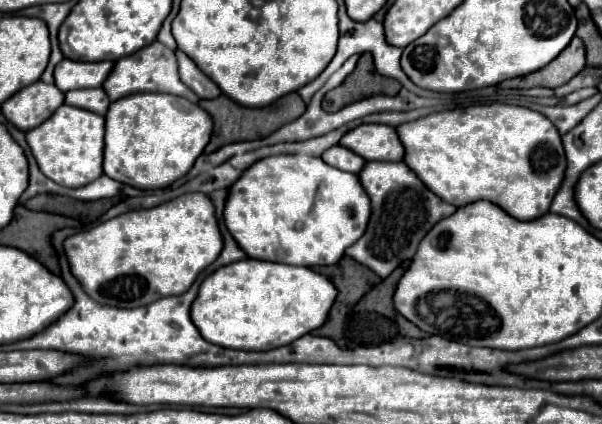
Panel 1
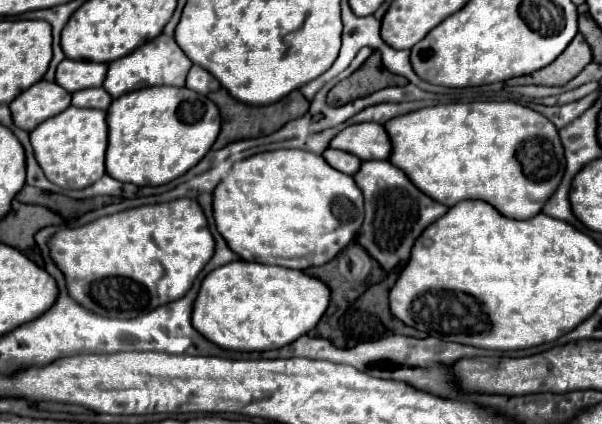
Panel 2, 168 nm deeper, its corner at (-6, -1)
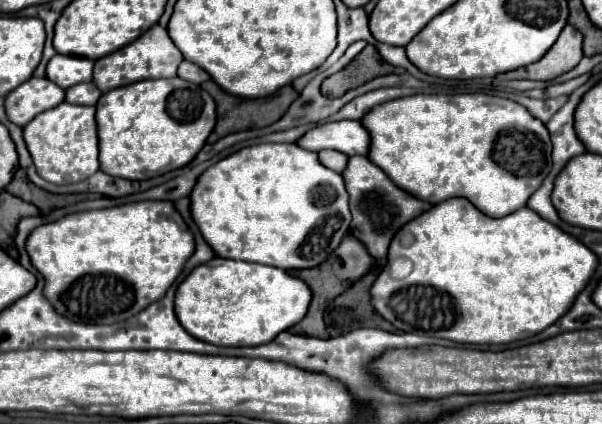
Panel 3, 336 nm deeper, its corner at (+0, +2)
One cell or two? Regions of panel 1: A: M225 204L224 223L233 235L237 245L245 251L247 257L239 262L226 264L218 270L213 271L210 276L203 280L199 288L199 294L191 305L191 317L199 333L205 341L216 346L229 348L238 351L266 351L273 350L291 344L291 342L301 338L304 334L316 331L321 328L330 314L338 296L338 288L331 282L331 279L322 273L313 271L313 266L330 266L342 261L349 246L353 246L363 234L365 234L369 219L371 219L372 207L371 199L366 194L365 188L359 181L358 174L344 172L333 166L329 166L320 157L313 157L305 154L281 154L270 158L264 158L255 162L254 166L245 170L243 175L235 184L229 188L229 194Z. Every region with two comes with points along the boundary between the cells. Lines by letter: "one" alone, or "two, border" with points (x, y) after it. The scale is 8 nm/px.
A: two, border (247, 257), (302, 265), (310, 268)

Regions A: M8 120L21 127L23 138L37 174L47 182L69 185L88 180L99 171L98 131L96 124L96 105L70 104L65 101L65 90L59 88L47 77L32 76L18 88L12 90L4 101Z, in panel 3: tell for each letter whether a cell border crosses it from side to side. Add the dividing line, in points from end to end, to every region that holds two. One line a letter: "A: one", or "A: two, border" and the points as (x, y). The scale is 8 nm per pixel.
A: two, border (64, 101), (41, 111), (22, 129)

